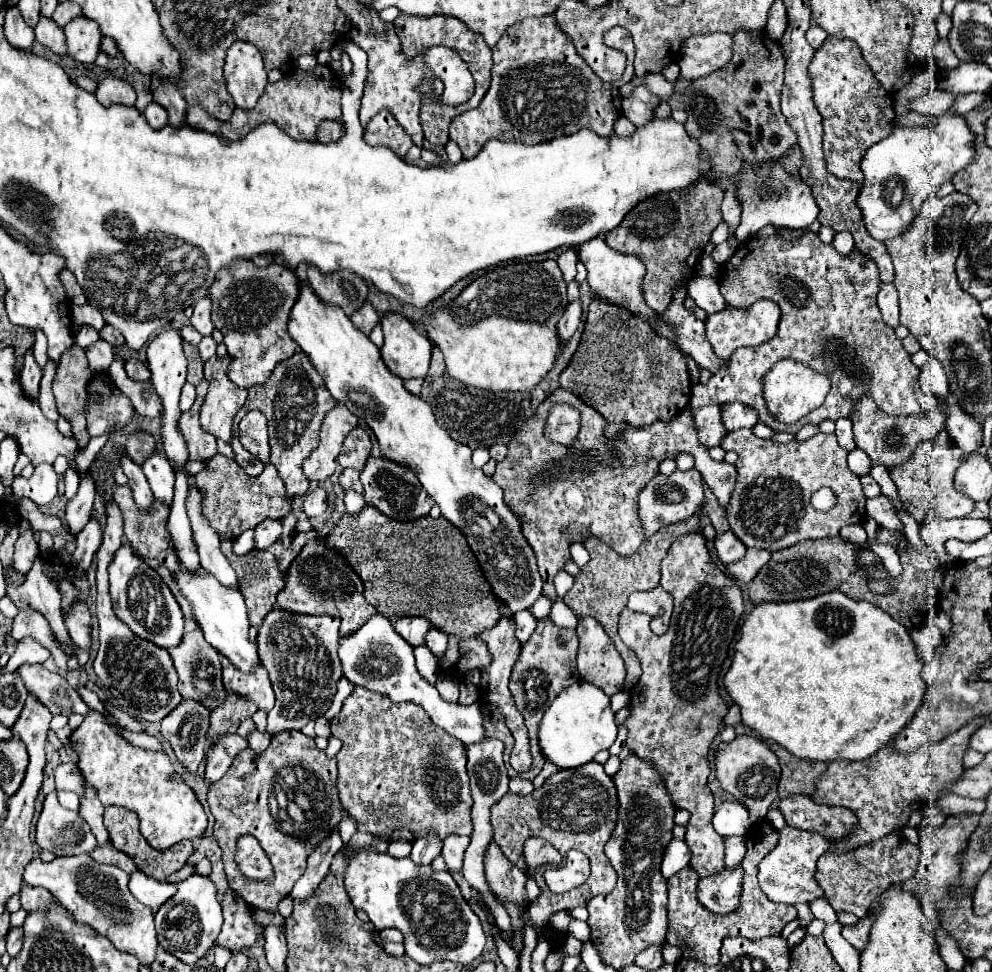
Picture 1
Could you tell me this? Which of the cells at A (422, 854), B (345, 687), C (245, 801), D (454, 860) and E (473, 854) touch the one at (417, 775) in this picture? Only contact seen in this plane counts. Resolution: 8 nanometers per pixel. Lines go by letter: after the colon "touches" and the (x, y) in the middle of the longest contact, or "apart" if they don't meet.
A: touches (427, 834)
B: touches (342, 704)
C: touches (337, 786)
D: touches (455, 834)
E: touches (470, 790)

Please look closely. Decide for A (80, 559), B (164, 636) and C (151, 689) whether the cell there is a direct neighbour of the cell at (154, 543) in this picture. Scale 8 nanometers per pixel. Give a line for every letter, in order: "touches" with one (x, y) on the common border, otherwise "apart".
A: apart
B: touches (133, 549)
C: touches (122, 516)

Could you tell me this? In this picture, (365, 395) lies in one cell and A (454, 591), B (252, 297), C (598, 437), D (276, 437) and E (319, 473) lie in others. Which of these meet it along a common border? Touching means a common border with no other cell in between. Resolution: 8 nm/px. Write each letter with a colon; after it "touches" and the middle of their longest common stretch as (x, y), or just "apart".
A: touches (478, 563)
B: touches (288, 318)
C: touches (521, 531)
D: touches (318, 374)
E: touches (348, 409)

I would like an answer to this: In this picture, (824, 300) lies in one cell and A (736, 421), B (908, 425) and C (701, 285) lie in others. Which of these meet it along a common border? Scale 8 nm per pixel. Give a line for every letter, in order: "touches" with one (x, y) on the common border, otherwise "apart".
A: touches (744, 404)
B: touches (877, 407)
C: touches (720, 290)

